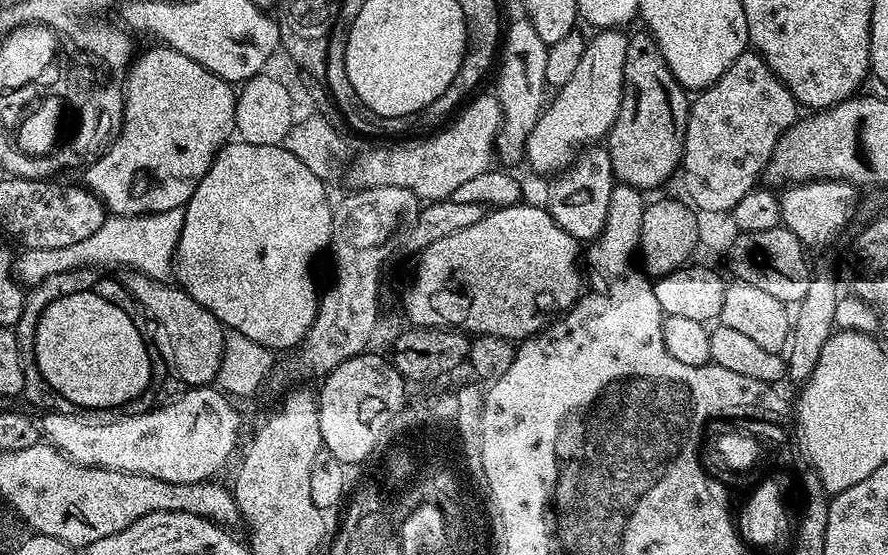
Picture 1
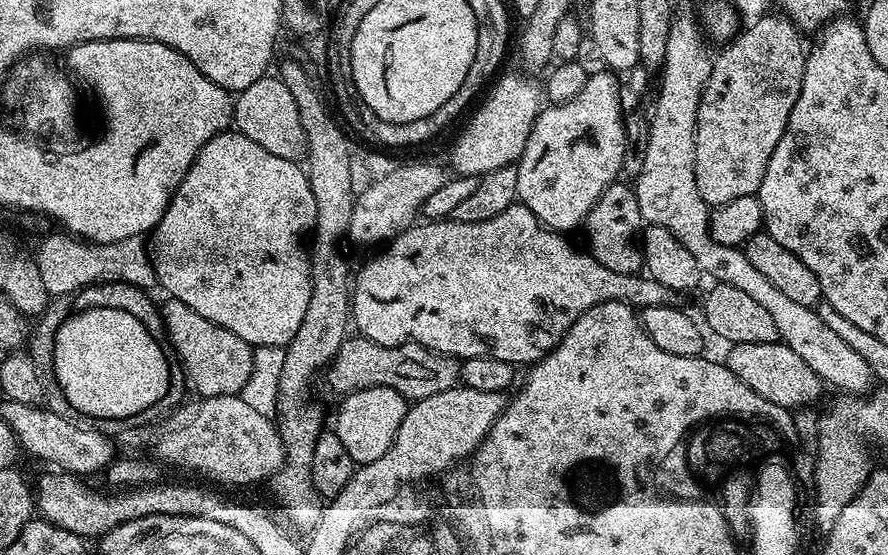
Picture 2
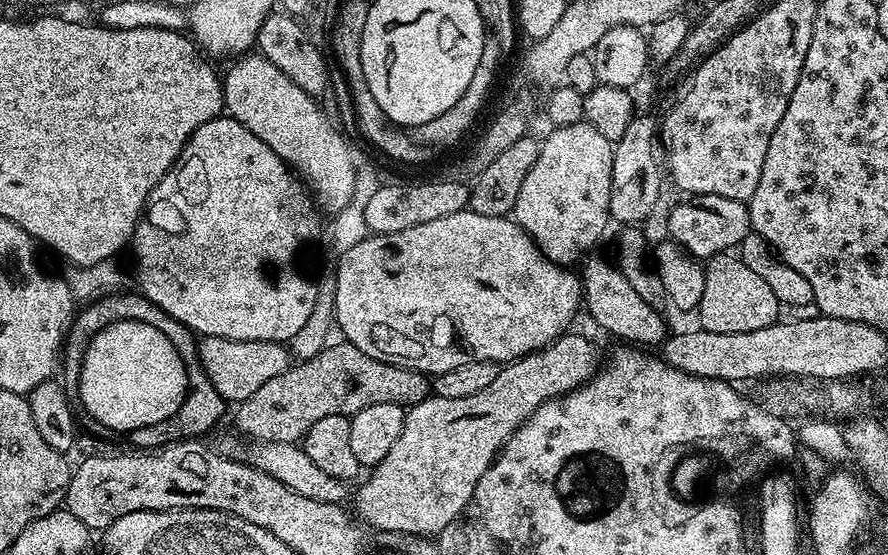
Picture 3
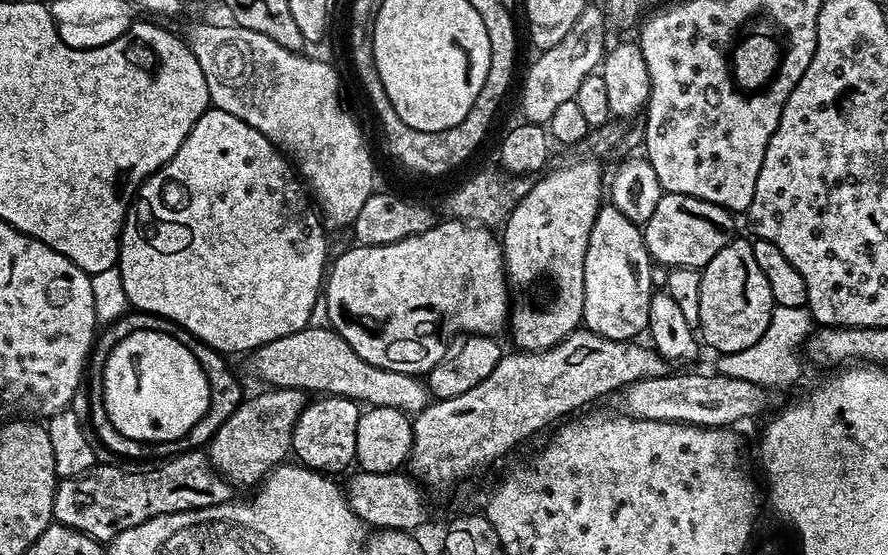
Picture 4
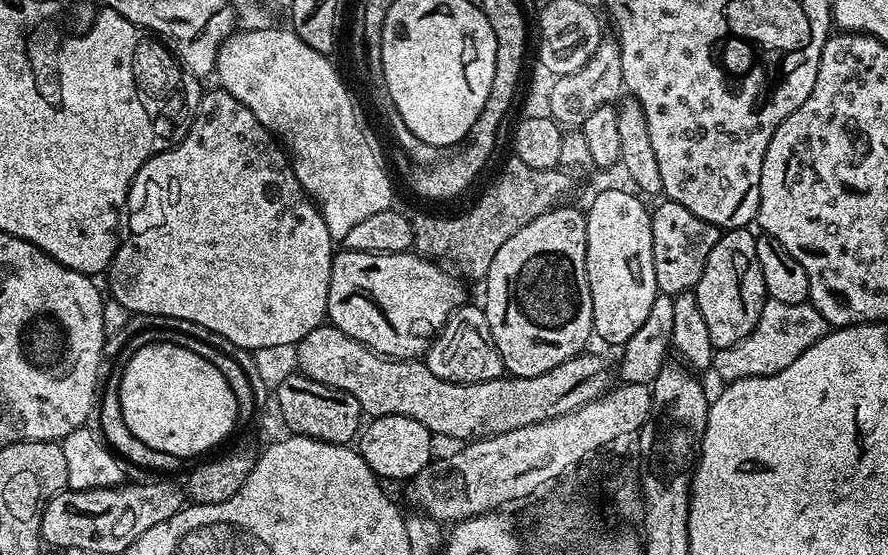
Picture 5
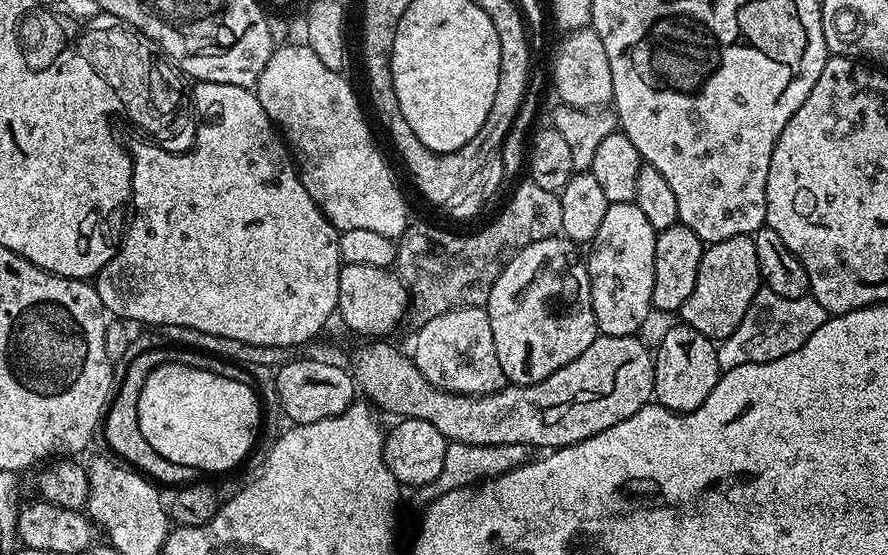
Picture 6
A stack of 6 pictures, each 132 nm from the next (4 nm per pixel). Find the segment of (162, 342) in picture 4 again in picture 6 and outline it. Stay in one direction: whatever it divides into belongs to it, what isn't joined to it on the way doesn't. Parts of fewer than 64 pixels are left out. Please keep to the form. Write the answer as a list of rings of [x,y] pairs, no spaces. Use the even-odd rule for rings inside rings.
[[[165,362],[158,364],[153,372],[149,372],[146,382],[140,386],[138,393],[138,426],[142,426],[142,438],[146,438],[146,442],[150,442],[150,446],[154,446],[154,450],[158,450],[158,454],[162,454],[162,458],[166,458],[183,468],[193,469],[197,473],[228,472],[231,468],[233,470],[239,469],[257,447],[256,431],[259,433],[262,428],[262,421],[260,422],[260,400],[256,397],[256,392],[250,385],[239,384],[232,376],[223,376],[222,373],[211,372],[208,368],[191,368],[188,364]]]

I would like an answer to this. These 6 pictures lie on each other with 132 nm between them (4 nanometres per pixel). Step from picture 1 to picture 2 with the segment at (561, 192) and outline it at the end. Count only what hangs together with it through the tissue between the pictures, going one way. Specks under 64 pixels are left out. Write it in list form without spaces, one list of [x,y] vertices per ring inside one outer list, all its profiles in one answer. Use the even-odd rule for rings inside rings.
[[[613,182],[600,195],[600,201],[590,210],[587,220],[584,221],[583,231],[588,231],[587,251],[606,266],[606,270],[614,270],[614,274],[635,276],[644,268],[644,253],[637,243],[638,233],[641,231],[644,219],[638,210],[638,198],[635,187],[628,188],[621,182]]]

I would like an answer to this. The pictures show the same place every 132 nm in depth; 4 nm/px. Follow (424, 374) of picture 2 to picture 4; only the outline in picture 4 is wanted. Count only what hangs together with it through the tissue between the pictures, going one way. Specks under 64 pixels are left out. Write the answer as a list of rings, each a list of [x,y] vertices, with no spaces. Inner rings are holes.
[[[272,388],[253,400],[241,399],[240,405],[218,426],[206,445],[206,455],[213,468],[233,486],[261,483],[277,464],[285,463],[292,451],[292,428],[306,407],[305,393],[298,388]]]

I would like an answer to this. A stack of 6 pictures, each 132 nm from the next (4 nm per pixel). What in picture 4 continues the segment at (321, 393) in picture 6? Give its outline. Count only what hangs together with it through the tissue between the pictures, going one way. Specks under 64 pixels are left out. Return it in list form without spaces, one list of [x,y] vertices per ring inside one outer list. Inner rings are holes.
[[[321,395],[307,401],[303,414],[296,419],[292,428],[291,455],[306,468],[315,472],[337,474],[343,468],[351,469],[356,459],[358,422],[361,405],[344,396]]]

